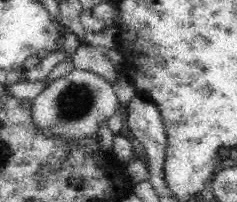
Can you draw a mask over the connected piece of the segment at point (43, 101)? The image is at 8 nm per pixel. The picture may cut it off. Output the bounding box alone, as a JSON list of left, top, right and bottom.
[31,70,121,150]

